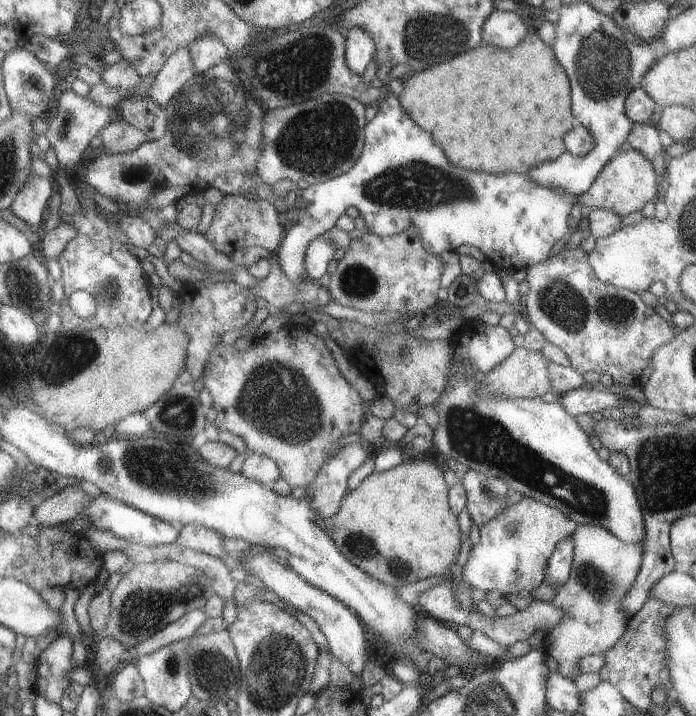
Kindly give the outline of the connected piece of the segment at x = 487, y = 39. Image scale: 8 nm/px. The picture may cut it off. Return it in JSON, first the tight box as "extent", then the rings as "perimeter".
{"extent":[481,9,527,48],"perimeter":[[[495,9],[482,25],[481,44],[512,48],[527,34],[519,13]]]}

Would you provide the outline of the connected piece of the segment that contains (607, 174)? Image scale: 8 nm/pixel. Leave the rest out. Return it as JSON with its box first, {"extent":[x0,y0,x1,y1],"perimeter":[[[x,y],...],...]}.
{"extent":[576,148,662,217],"perimeter":[[[626,148],[611,158],[603,169],[595,176],[595,180],[586,192],[580,193],[576,202],[590,209],[606,209],[625,217],[629,213],[641,211],[647,202],[654,202],[661,193],[662,178],[657,178],[651,162],[643,157],[637,150]]]}

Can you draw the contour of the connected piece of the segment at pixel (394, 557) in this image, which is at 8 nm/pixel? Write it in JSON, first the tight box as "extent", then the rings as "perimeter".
{"extent":[327,460,460,587],"perimeter":[[[407,460],[387,471],[374,471],[342,501],[338,515],[327,519],[327,530],[342,554],[366,574],[393,587],[412,585],[431,576],[445,575],[460,550],[459,528],[448,506],[448,487],[442,473],[427,460]]]}

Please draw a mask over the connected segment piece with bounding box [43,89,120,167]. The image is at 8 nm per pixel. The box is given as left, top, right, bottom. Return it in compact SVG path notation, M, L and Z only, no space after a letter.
M72 89L56 95L59 102L57 115L50 122L49 129L43 134L51 142L58 164L71 167L82 161L88 161L89 142L111 122L120 117L118 108L102 106L90 101L88 97L77 95Z

